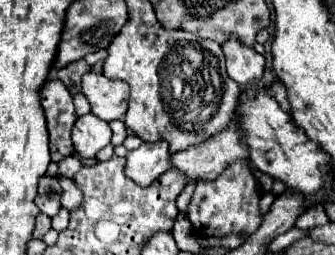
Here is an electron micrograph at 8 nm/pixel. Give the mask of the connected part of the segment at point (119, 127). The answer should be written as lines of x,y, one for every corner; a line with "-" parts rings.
113,120
109,126
111,126
111,130
113,130
113,140
111,140
111,144
113,144
113,146
123,144
123,140
127,138
127,126
125,126
121,120

